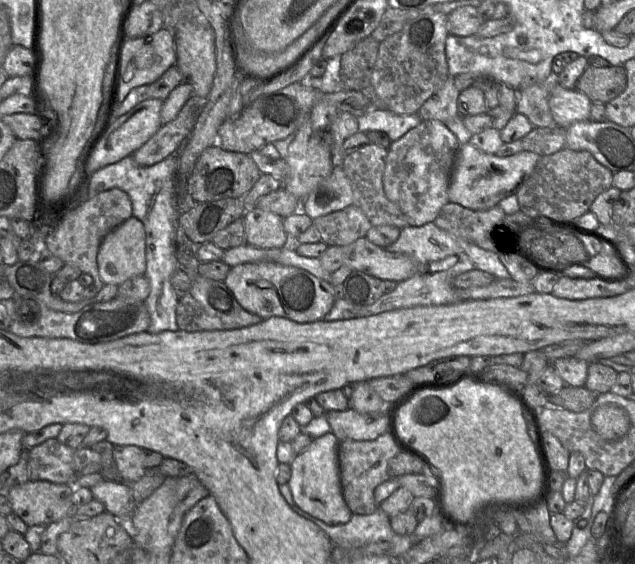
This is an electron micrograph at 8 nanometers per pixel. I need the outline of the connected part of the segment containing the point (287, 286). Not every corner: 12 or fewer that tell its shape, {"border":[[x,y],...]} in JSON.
{"border":[[274,262],[231,267],[224,284],[262,319],[322,320],[333,285]]}

